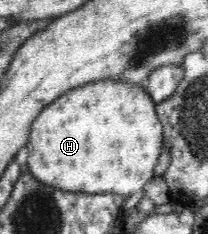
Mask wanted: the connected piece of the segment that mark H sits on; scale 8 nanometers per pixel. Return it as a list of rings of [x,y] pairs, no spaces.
[[[113,79],[85,84],[65,92],[37,115],[30,130],[25,146],[30,173],[37,180],[59,190],[87,194],[113,193],[129,197],[141,191],[155,176],[153,168],[164,142],[164,128],[145,85]]]

